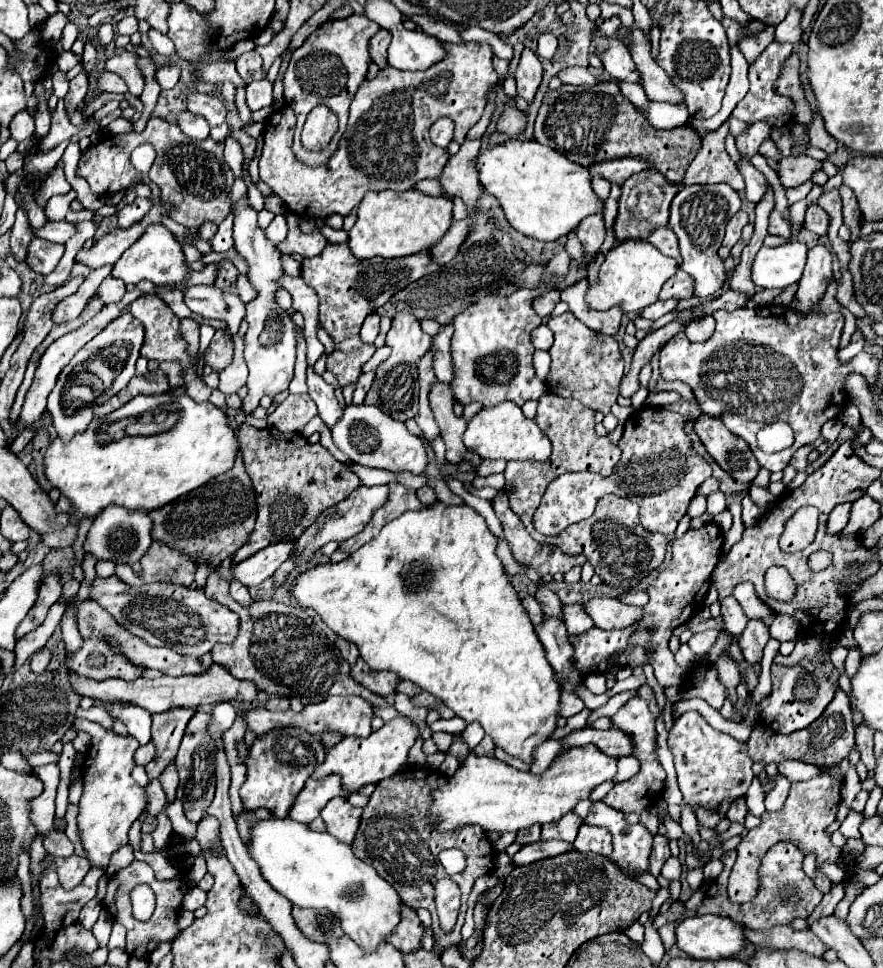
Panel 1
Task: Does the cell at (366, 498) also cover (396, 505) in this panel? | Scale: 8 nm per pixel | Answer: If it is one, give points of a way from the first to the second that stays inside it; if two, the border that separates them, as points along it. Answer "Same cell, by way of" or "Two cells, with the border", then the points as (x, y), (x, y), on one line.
Two cells, with the border (339, 541), (353, 538), (353, 536), (359, 535), (359, 532), (362, 532), (367, 527), (372, 515), (389, 499), (388, 485)

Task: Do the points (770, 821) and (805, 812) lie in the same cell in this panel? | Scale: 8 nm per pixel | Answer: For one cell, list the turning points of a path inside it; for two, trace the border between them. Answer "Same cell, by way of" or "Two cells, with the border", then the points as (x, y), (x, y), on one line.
Same cell, by way of (788, 821)

